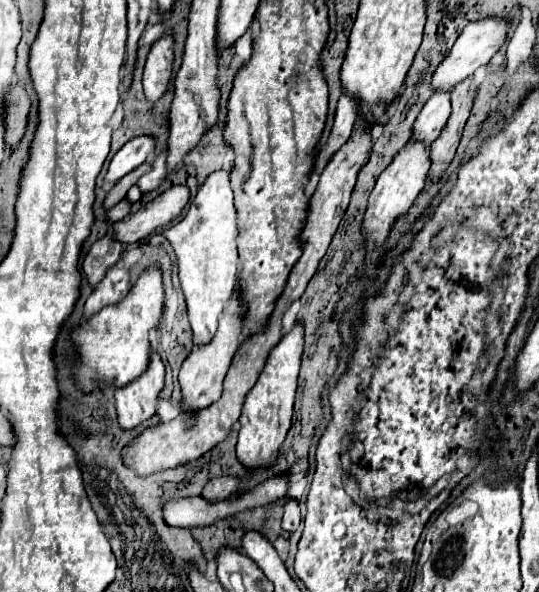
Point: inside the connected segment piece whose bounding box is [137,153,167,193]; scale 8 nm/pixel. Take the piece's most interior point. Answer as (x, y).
(153, 179)

